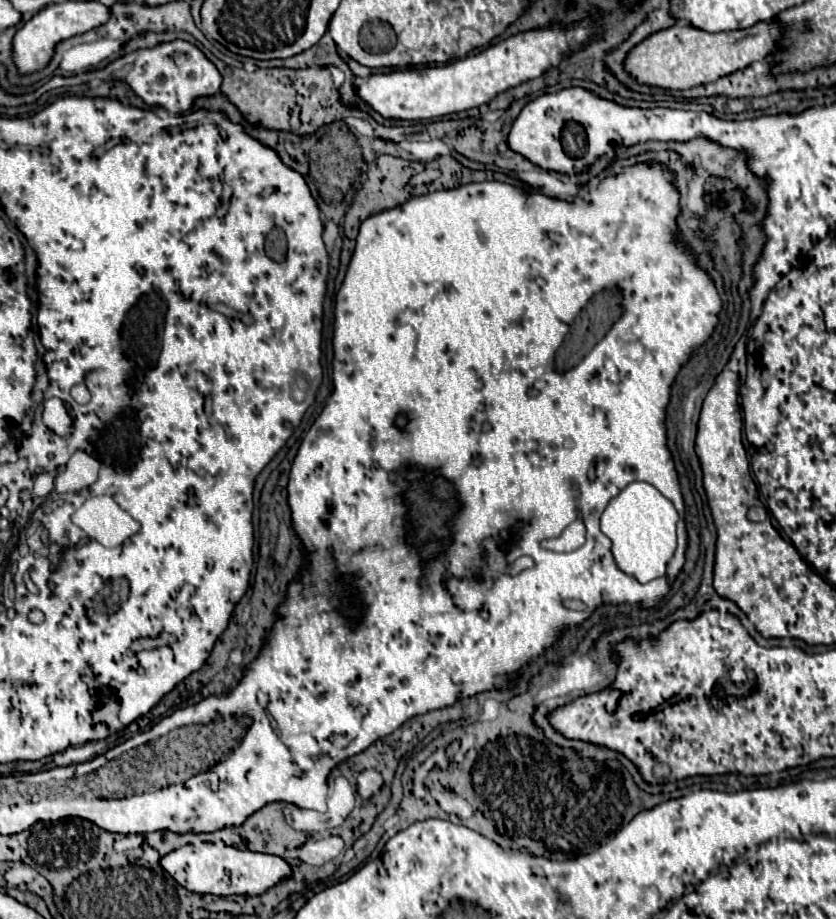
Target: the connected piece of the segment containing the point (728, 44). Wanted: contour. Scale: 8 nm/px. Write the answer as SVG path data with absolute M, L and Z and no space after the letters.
M775 21L757 23L749 29L721 33L707 33L687 23L675 23L673 27L657 31L645 37L639 45L635 45L627 53L623 67L641 85L683 91L703 83L717 81L723 75L745 69L753 61L767 59L769 55L775 53L779 37L781 27Z

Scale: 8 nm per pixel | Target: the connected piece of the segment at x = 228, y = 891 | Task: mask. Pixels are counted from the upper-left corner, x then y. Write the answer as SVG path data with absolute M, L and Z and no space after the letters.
M193 843L183 845L161 857L161 867L185 889L193 893L213 895L261 895L281 879L291 875L287 861L267 853L255 853L249 849L227 847L223 843Z

